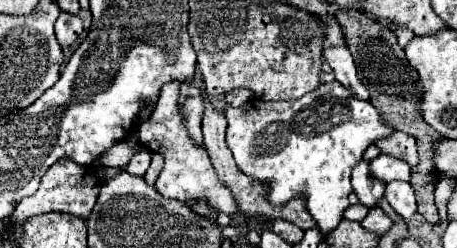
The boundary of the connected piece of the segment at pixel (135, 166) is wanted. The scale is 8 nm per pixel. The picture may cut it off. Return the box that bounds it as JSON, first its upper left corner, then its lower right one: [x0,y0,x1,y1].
[127,146,151,176]

